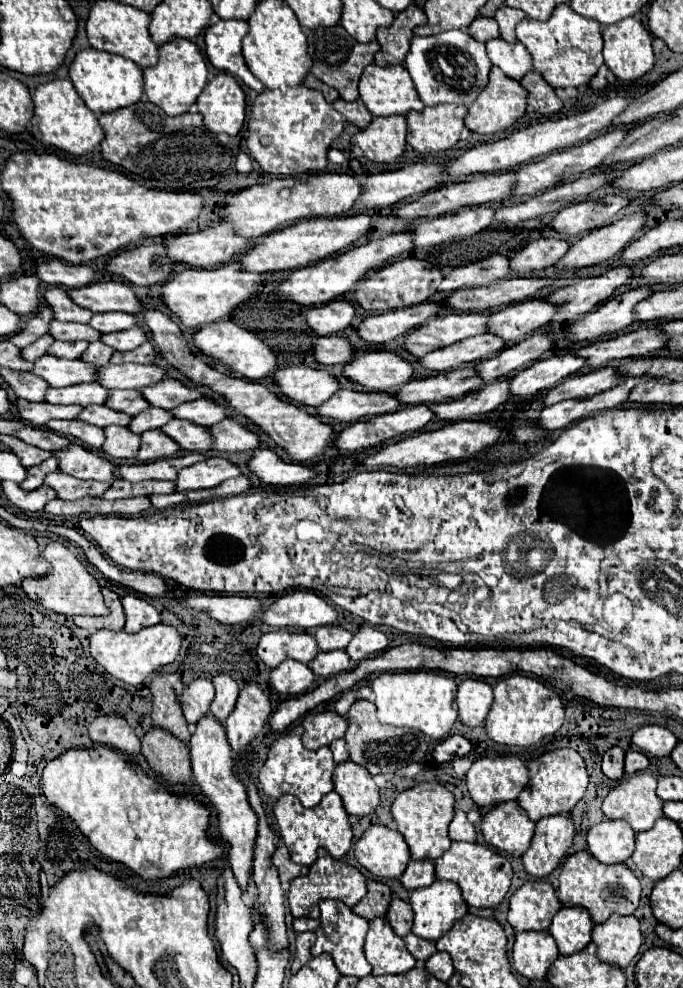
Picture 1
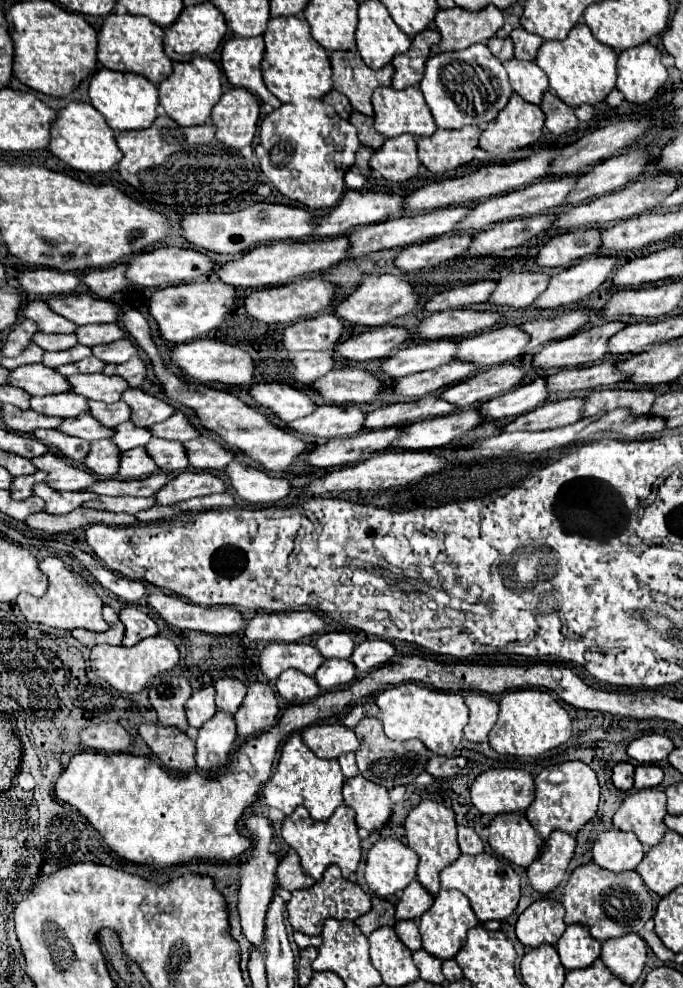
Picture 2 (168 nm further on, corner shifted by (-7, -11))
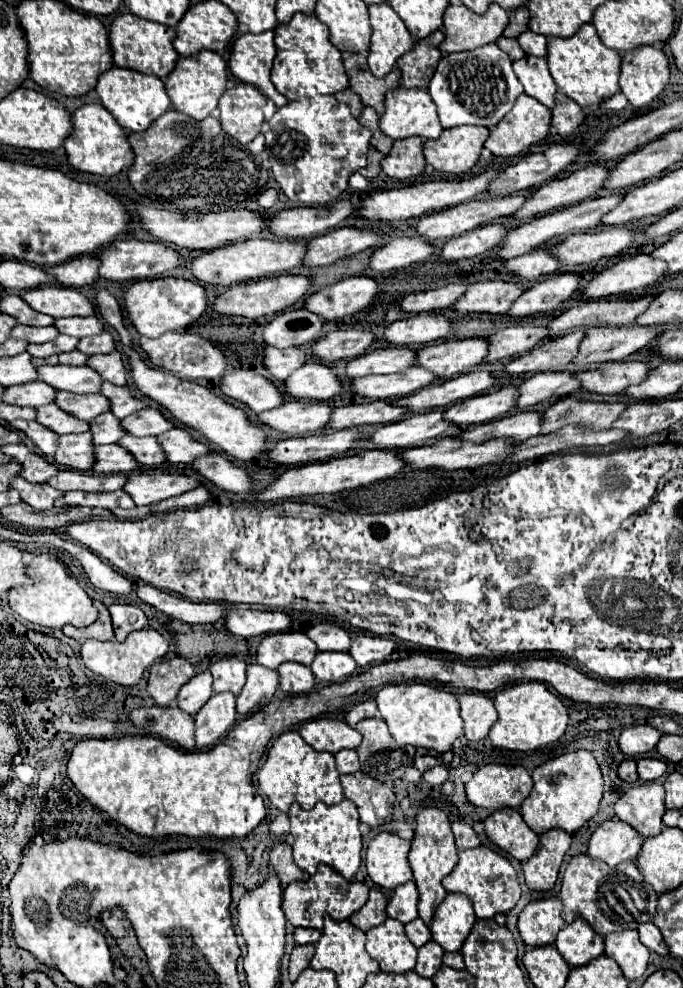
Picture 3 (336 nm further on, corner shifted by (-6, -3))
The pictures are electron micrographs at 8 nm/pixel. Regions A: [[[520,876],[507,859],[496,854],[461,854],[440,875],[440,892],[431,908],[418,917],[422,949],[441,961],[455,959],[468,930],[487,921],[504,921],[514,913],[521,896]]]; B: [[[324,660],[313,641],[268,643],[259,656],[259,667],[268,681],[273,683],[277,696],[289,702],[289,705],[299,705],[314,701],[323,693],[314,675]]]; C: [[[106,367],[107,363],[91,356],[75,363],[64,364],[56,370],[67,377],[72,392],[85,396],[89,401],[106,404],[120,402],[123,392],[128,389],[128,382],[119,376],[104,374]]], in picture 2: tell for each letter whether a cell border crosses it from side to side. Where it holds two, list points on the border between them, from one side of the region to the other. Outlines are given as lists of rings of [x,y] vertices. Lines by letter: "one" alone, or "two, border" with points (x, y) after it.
A: two, border (440, 889), (459, 891), (468, 900), (470, 908), (479, 923)
B: two, border (313, 677), (294, 668), (289, 668), (284, 670), (272, 682)
C: two, border (102, 373), (79, 372), (72, 373), (67, 377)

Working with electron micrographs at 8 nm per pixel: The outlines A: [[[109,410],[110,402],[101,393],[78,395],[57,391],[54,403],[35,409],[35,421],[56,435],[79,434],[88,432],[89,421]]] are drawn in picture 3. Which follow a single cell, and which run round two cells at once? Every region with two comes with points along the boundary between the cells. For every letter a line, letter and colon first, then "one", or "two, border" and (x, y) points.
A: two, border (54, 403), (64, 411), (88, 423)

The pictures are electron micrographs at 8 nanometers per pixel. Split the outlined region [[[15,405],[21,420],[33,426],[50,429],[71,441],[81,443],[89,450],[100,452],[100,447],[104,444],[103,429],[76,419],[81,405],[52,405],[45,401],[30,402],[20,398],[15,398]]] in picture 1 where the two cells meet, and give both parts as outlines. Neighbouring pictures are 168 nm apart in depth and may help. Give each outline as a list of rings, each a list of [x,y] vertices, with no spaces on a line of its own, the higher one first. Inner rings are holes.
[[[15,398],[15,405],[18,408],[17,414],[21,420],[33,426],[43,427],[52,419],[72,420],[81,411],[81,405],[48,404],[42,402],[30,402],[24,399]]]
[[[76,418],[72,420],[52,419],[43,428],[50,429],[50,431],[59,433],[71,441],[81,443],[89,450],[98,452],[105,441],[103,429],[96,428],[95,425],[90,425]]]

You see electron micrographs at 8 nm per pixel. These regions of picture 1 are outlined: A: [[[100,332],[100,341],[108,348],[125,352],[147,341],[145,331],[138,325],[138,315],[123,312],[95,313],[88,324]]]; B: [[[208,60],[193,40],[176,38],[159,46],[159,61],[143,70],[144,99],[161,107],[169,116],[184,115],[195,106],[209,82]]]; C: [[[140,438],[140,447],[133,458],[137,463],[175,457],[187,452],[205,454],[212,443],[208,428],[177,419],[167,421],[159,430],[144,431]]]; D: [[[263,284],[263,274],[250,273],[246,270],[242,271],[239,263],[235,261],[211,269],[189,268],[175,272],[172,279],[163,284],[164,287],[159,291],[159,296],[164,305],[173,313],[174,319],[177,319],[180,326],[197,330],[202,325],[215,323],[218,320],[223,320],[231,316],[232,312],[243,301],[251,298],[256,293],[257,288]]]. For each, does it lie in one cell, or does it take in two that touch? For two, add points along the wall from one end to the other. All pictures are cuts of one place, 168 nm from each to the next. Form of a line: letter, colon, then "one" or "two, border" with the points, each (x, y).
A: two, border (137, 325), (119, 330), (101, 334)
B: one
C: two, border (159, 431), (172, 439), (182, 452)
D: one

